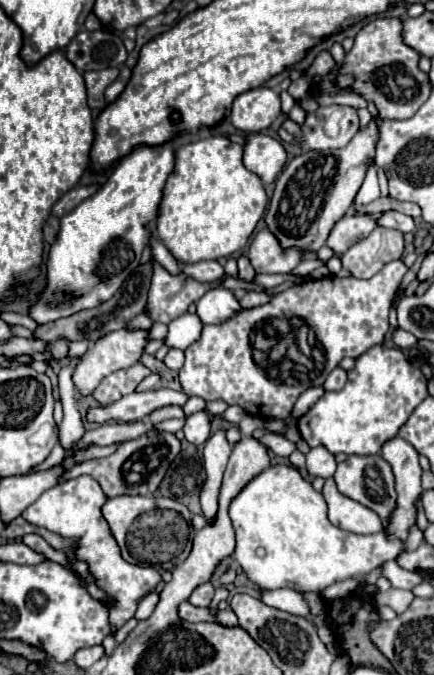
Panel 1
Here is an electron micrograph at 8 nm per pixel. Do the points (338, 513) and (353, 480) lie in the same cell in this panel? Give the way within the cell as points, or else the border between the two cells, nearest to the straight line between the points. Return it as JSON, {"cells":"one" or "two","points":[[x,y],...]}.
{"cells":"two","points":[[332,478],[337,484],[337,489],[343,495],[375,511],[381,518],[384,526]]}

